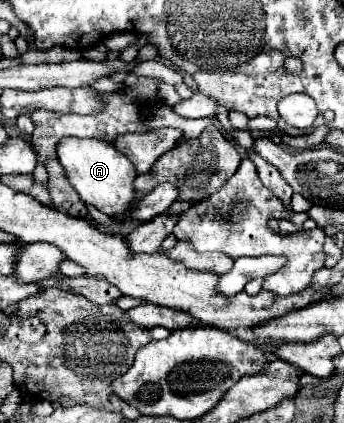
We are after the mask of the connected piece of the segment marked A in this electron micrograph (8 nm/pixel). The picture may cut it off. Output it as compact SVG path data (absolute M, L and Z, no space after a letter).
M69 137L59 143L57 155L59 155L59 163L63 165L69 177L69 183L79 193L81 201L97 207L101 213L109 217L123 215L127 209L131 209L131 205L135 203L135 193L137 193L135 183L133 183L137 173L131 161L123 153L119 153L113 145L101 139Z

